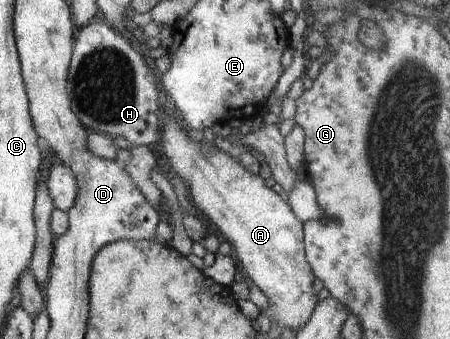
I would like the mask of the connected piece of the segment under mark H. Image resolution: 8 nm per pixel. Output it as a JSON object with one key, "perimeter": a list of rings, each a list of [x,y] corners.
{"perimeter":[[[91,23],[74,38],[66,81],[70,108],[88,131],[123,137],[132,145],[152,145],[159,139],[159,95],[155,76],[142,55],[107,23]]]}

